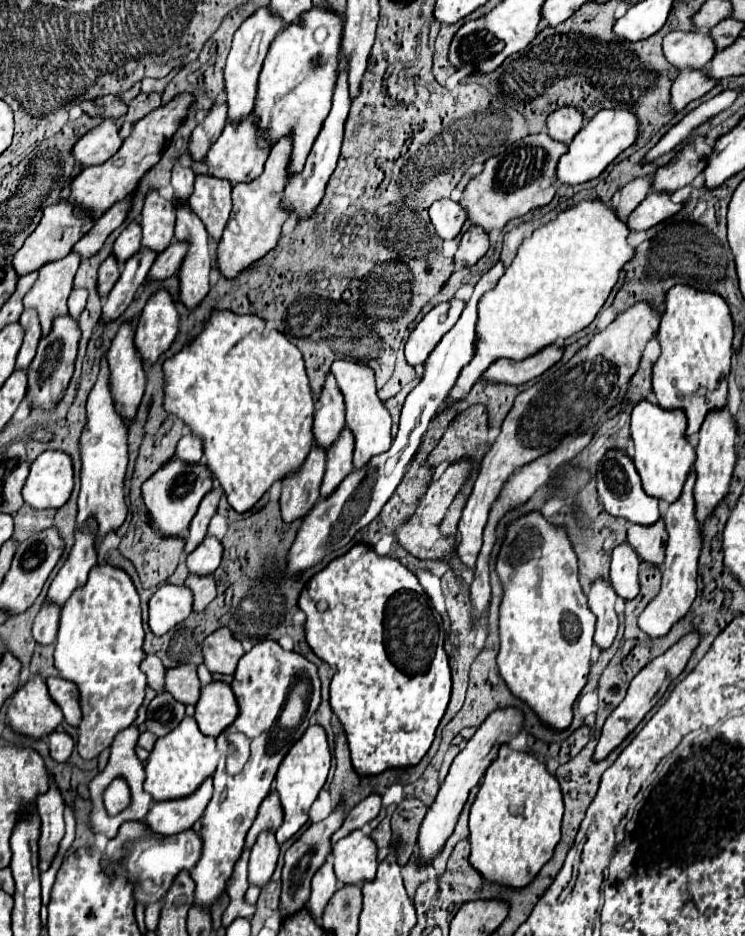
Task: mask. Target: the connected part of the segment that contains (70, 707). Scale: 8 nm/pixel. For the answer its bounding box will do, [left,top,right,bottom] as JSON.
[46,679,82,727]

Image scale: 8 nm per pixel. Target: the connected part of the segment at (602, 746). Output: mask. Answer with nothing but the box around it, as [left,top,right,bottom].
[594,633,700,761]

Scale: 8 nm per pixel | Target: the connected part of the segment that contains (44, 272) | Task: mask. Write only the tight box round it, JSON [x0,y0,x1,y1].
[24,251,80,335]

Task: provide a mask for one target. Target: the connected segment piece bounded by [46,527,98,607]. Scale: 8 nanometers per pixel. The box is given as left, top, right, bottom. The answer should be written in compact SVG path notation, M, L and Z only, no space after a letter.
M84 527L82 531L76 529L76 543L64 563L64 567L58 571L58 577L52 581L46 603L54 603L58 607L64 607L70 595L82 587L88 579L88 573L92 567L96 567L96 529Z

